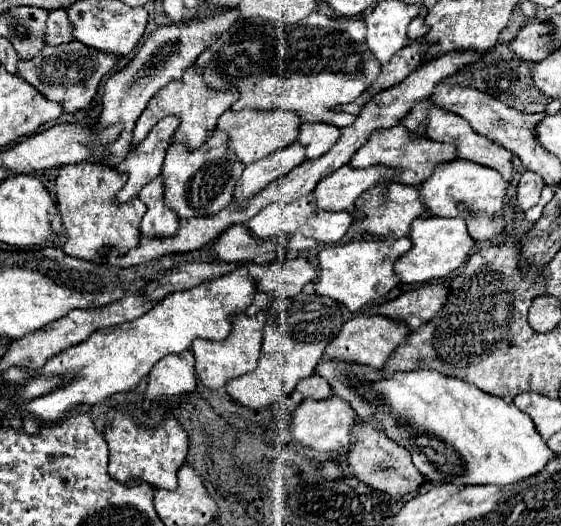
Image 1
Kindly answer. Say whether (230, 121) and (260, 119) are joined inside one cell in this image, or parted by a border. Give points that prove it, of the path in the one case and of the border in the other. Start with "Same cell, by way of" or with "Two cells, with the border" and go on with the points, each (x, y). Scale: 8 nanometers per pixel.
Same cell, by way of (246, 118)

